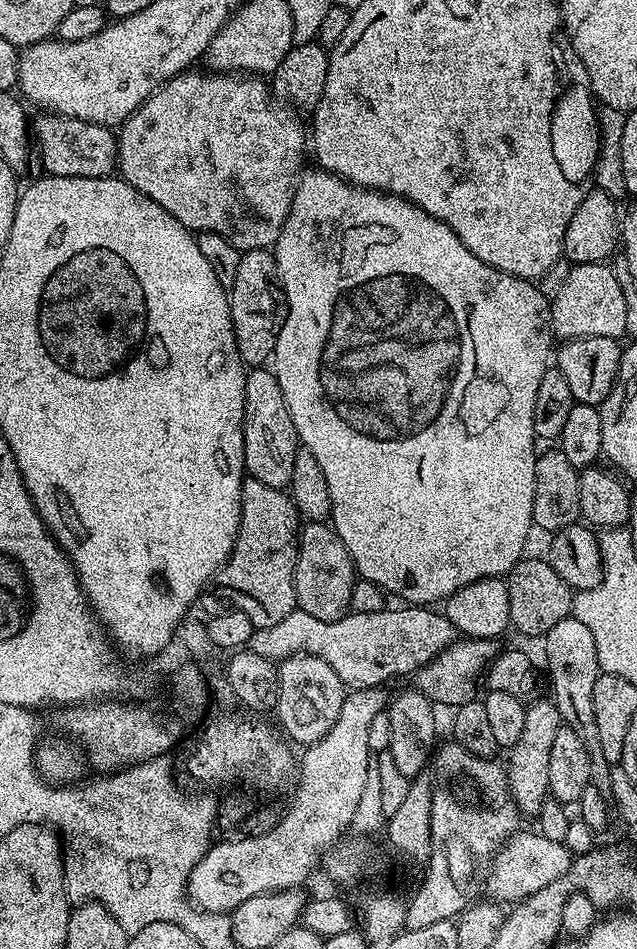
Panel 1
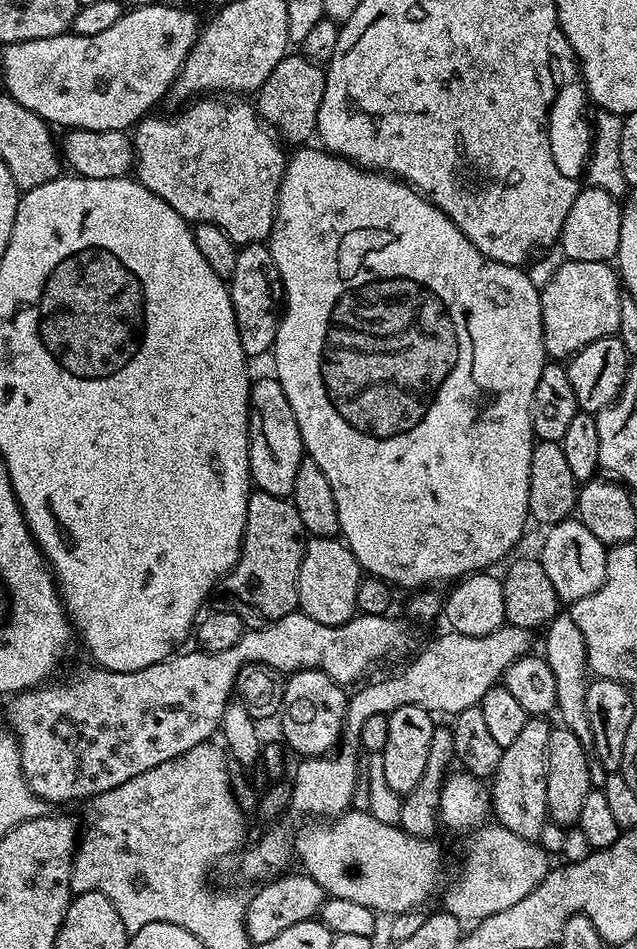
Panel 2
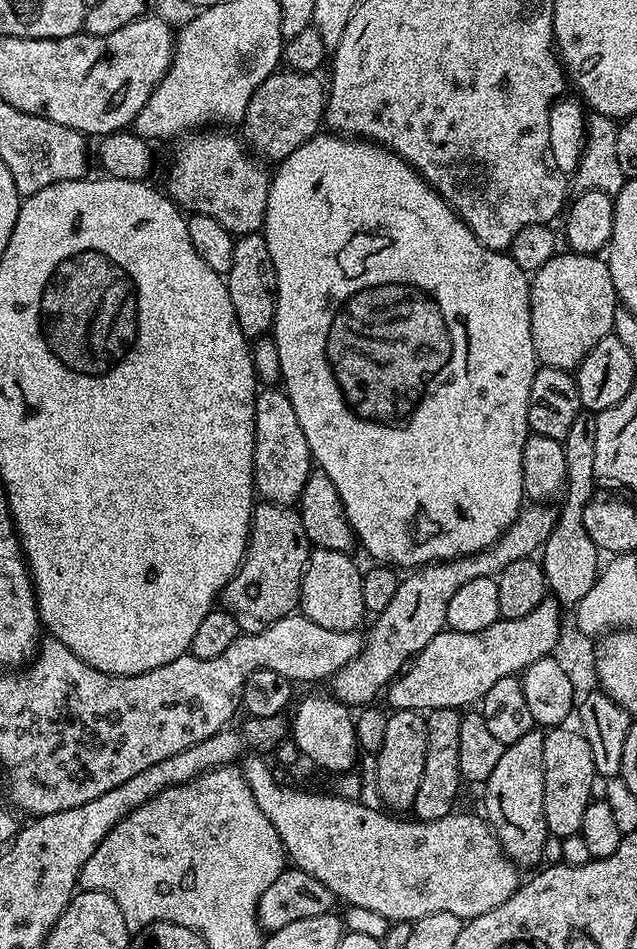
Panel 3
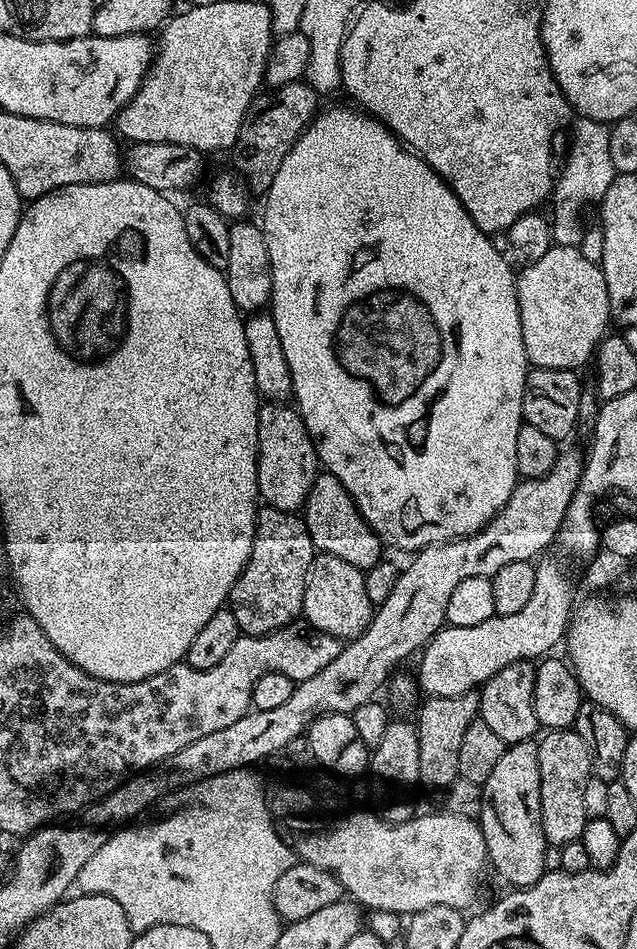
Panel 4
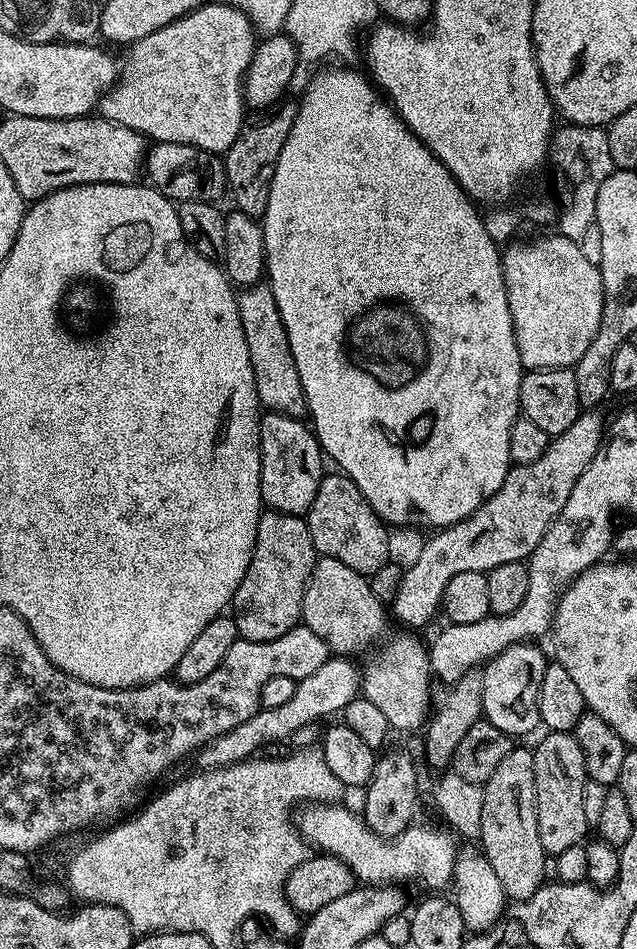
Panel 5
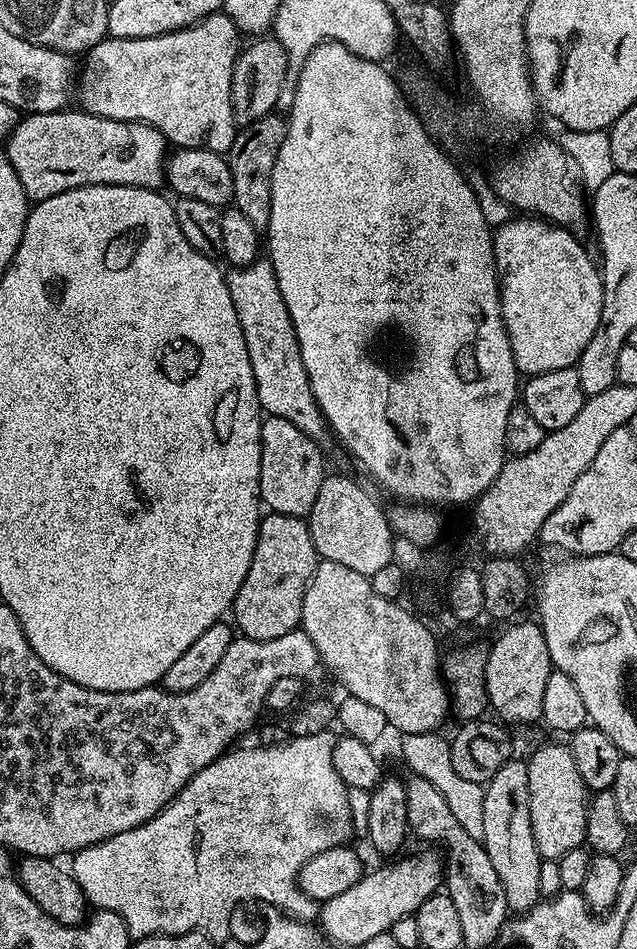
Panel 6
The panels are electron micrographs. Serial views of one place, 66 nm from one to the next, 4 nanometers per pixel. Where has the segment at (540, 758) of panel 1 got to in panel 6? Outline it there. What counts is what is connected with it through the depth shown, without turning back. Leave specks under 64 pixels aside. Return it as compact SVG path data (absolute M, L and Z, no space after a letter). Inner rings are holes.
M523 759L508 760L485 787L482 843L502 882L509 909L516 914L529 912L542 899L539 886L541 859L538 846L534 846L534 830L530 830L530 778L527 763Z

